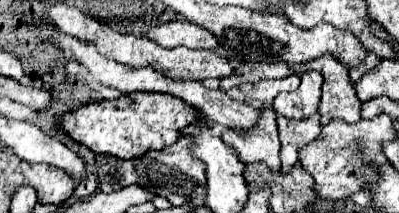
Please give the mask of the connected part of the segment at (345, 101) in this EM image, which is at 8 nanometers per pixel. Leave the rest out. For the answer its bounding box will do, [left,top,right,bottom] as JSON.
[297,55,361,125]

